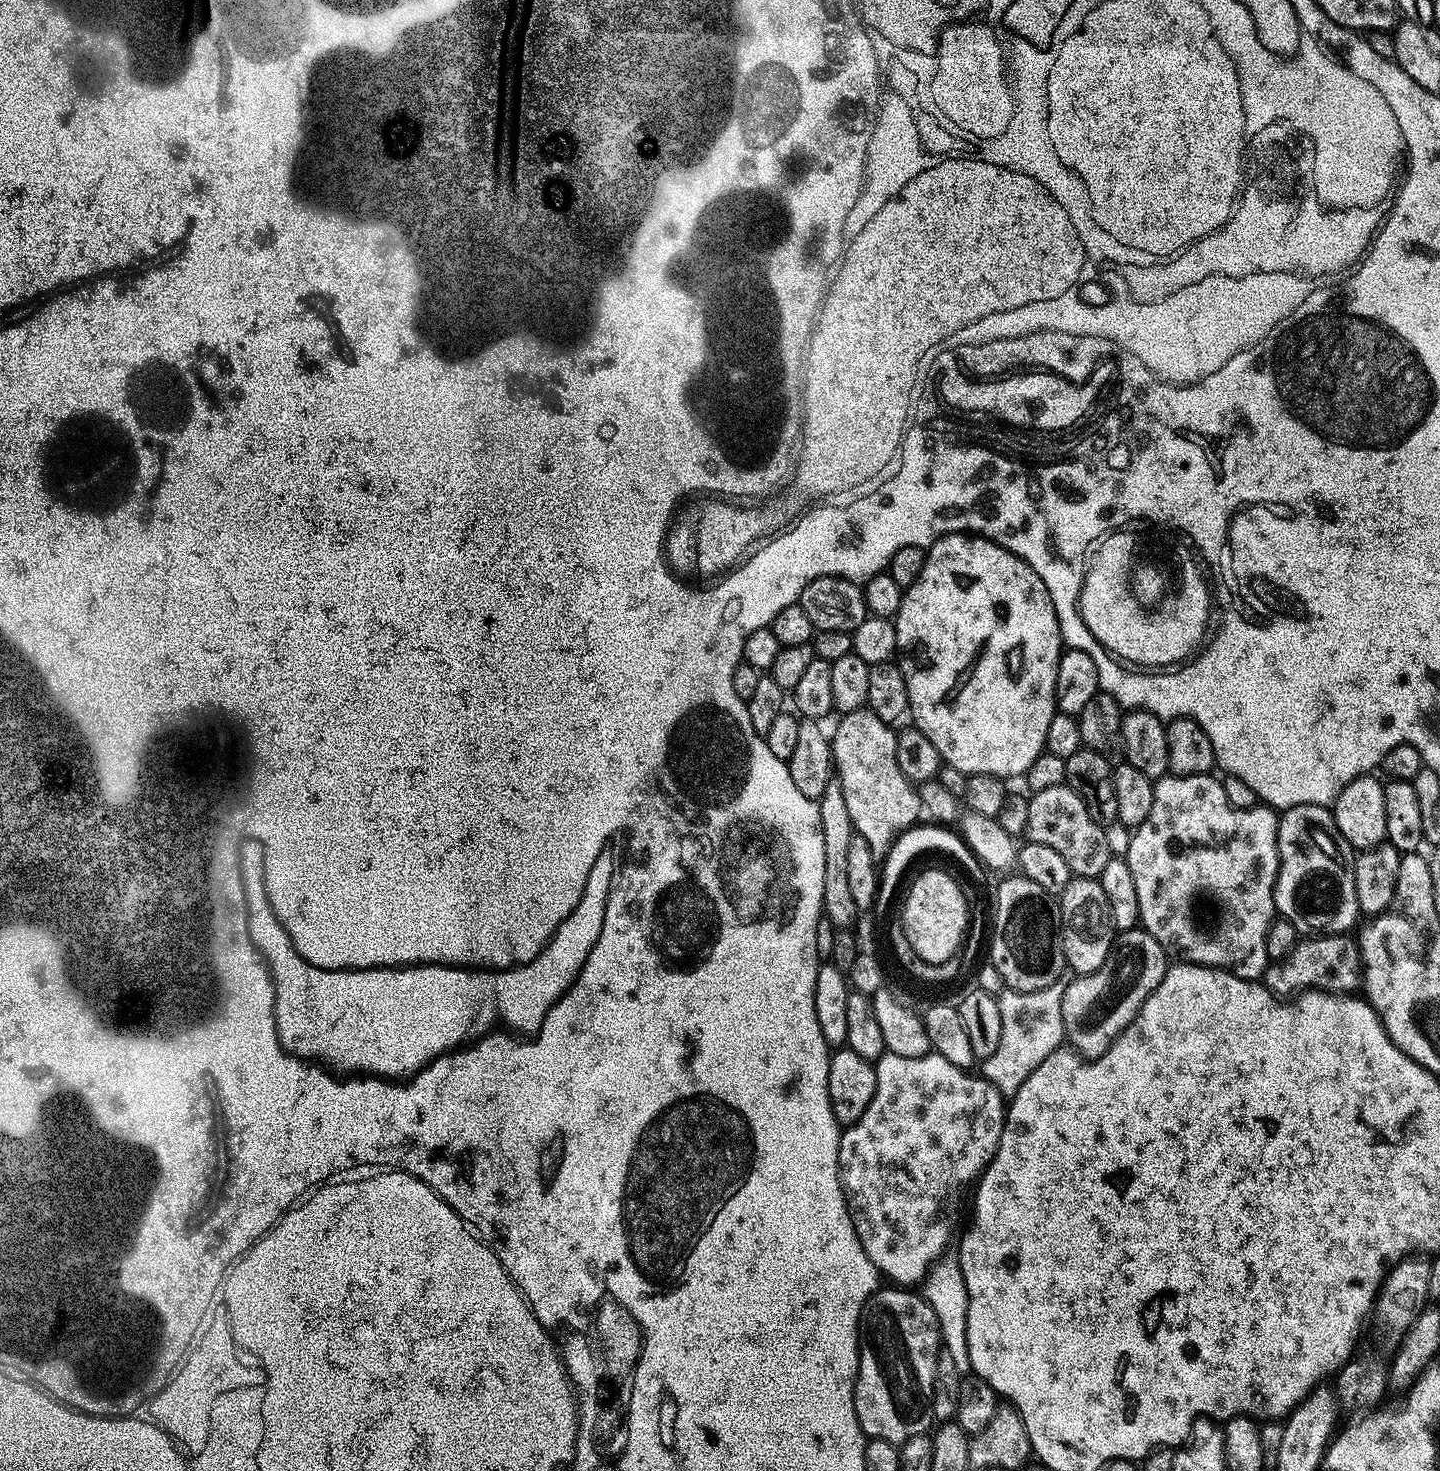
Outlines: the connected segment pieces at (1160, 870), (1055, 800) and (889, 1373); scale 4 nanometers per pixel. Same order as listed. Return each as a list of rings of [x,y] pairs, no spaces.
[[[1173,774],[1161,775],[1154,783],[1154,806],[1150,810],[1150,815],[1147,816],[1146,822],[1142,822],[1142,826],[1138,826],[1131,833],[1132,841],[1128,844],[1128,852],[1126,851],[1126,859],[1130,866],[1130,874],[1134,874],[1134,887],[1138,890],[1138,910],[1140,911],[1140,924],[1142,928],[1153,935],[1158,940],[1166,953],[1173,957],[1179,958],[1186,964],[1203,964],[1205,968],[1222,968],[1235,974],[1238,978],[1243,980],[1259,981],[1263,977],[1265,970],[1267,970],[1270,963],[1268,957],[1268,931],[1272,928],[1272,916],[1277,915],[1276,899],[1274,898],[1274,890],[1276,889],[1276,875],[1280,869],[1280,855],[1278,854],[1278,816],[1273,809],[1267,806],[1256,806],[1260,808],[1235,808],[1232,805],[1232,800],[1228,797],[1228,792],[1215,780],[1212,774],[1195,775],[1195,776],[1178,776]]]
[[[1067,783],[1038,790],[1028,796],[1030,815],[1026,822],[1026,836],[1031,842],[1042,842],[1042,846],[1051,846],[1066,858],[1073,877],[1090,876],[1098,878],[1106,862],[1114,855],[1114,848],[1108,841],[1105,825],[1094,822],[1086,802]]]
[[[884,1286],[876,1291],[870,1299],[864,1304],[864,1309],[860,1315],[860,1369],[856,1375],[856,1389],[854,1390],[854,1410],[858,1414],[858,1422],[865,1437],[874,1440],[885,1440],[897,1446],[905,1444],[910,1438],[914,1438],[914,1434],[922,1434],[928,1432],[933,1427],[932,1419],[934,1413],[932,1411],[932,1395],[934,1394],[934,1374],[936,1373],[936,1360],[940,1357],[942,1345],[942,1331],[940,1329],[939,1319],[934,1310],[931,1308],[923,1295],[916,1296],[912,1290],[905,1290],[900,1286]]]

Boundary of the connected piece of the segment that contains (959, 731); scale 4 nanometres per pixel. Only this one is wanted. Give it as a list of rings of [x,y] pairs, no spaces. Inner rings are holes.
[[[953,534],[942,536],[926,549],[926,566],[918,574],[918,582],[904,589],[900,612],[894,618],[897,632],[896,652],[901,674],[905,678],[908,691],[908,709],[911,723],[935,746],[941,761],[956,772],[964,772],[965,777],[974,775],[992,775],[1001,778],[1008,776],[1023,777],[1031,764],[1045,751],[1046,729],[1050,727],[1050,718],[1058,711],[1056,707],[1056,683],[1058,682],[1058,662],[1062,651],[1060,623],[1050,602],[1046,582],[1034,574],[1034,570],[1021,556],[1006,550],[1001,544],[979,534]]]

